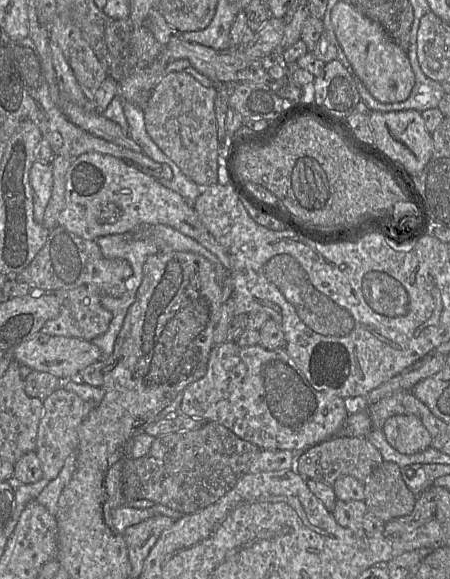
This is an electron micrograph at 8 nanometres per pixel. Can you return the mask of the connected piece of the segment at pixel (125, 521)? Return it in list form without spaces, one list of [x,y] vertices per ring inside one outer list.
[[[155,504],[148,509],[134,508],[129,505],[123,505],[116,509],[112,515],[112,524],[121,535],[126,528],[143,522],[154,516],[167,516],[177,520],[183,516],[181,512],[168,508],[161,504]]]

